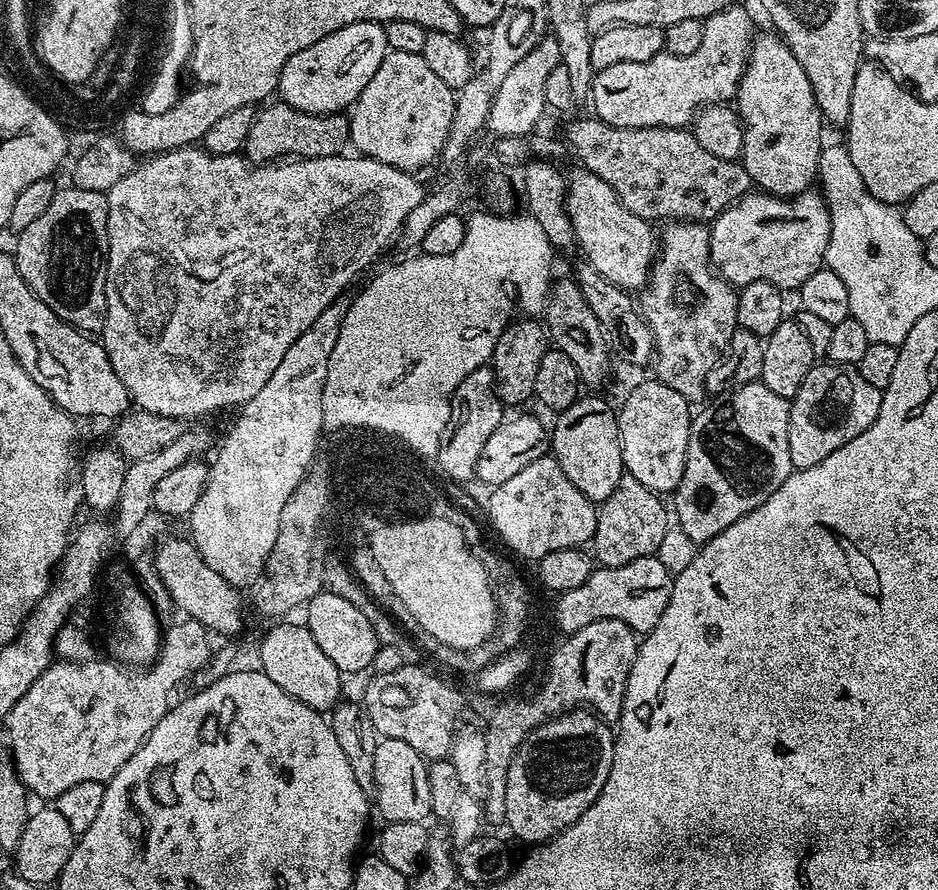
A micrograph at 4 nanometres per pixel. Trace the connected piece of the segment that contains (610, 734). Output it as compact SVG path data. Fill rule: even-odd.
M577 706L555 720L539 724L518 746L508 767L506 814L503 823L508 824L509 830L524 843L524 846L545 844L547 840L566 830L566 826L570 826L583 812L590 810L590 806L606 786L606 778L614 762L615 745L613 725L584 706Z

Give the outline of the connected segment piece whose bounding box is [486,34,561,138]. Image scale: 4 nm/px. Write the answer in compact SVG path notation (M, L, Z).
M552 34L545 35L534 46L534 50L530 50L530 54L526 54L520 62L515 63L510 69L510 74L502 81L502 86L498 87L497 96L493 100L490 108L489 118L487 122L487 131L492 131L496 138L502 136L526 136L537 131L536 123L543 118L544 112L548 108L546 102L546 78L555 68L561 67L559 42Z

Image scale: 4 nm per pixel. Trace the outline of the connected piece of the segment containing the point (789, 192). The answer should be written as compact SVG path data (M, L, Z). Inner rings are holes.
M757 35L752 41L752 52L748 56L748 65L740 79L740 85L734 97L735 107L740 113L740 119L744 125L744 154L742 163L746 174L750 174L753 185L757 189L770 192L775 196L797 196L799 192L809 191L813 187L814 181L817 179L820 171L820 154L822 151L822 143L820 139L824 136L824 128L826 129L826 121L818 110L818 102L814 98L814 90L810 86L810 78L806 78L806 70L802 68L802 62L798 62L798 58L794 58L794 54L788 43L779 35L772 36Z

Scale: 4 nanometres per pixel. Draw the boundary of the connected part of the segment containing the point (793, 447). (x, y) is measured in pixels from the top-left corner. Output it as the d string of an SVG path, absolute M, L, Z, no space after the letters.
M817 363L810 374L802 378L798 394L790 401L790 462L793 469L818 466L818 462L834 454L838 446L846 446L846 442L858 438L858 434L878 418L878 406L882 406L881 389L870 386L870 382L862 378L859 367Z

